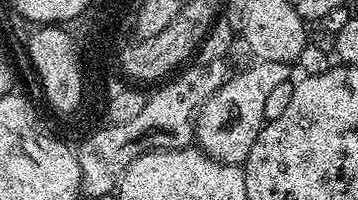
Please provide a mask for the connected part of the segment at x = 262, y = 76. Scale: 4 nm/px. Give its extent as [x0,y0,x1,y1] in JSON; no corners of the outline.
[197,63,292,165]

